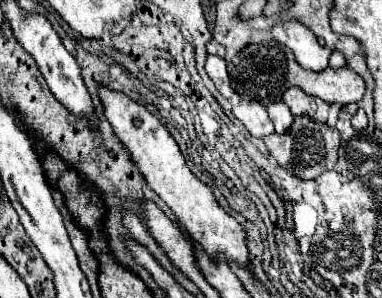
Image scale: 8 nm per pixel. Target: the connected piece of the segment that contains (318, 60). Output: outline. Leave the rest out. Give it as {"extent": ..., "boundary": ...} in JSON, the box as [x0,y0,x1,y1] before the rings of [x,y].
{"extent":[275,20,331,72],"boundary":[[[291,20],[287,24],[281,24],[281,28],[277,28],[275,34],[281,34],[275,38],[293,50],[295,60],[299,60],[299,66],[303,66],[305,70],[321,72],[327,68],[331,50],[321,46],[317,36],[309,28],[305,28],[301,22]]]}

